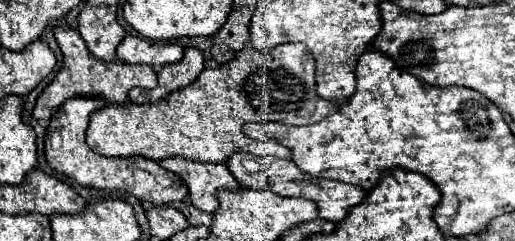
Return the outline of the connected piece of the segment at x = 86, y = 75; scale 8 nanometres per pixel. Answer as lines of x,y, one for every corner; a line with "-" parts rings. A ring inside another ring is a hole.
56,25
54,37
62,49
64,63
62,63
62,69
58,71
58,75
52,79
52,83
38,97
34,113
32,113
34,119
50,119
56,113
56,109
70,97
104,97
110,103
126,103
128,91
132,87
156,85
156,73
150,65
128,65
122,61
106,63
88,51
84,39
80,37
80,33
76,29

